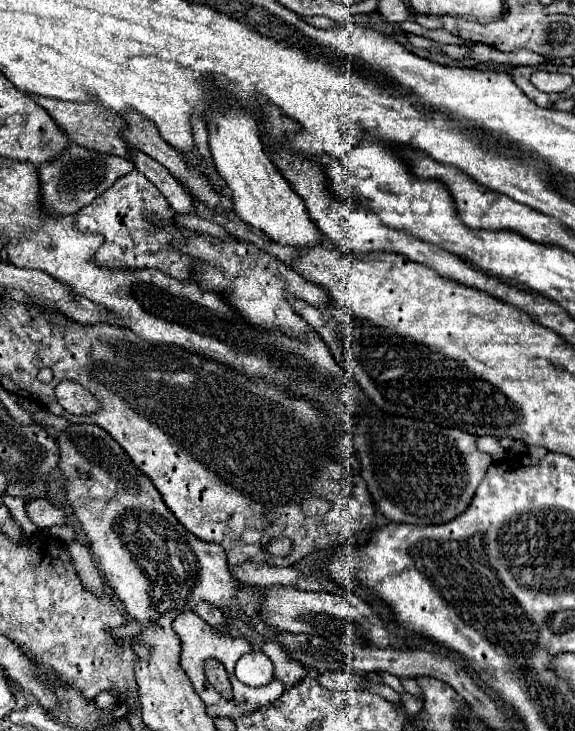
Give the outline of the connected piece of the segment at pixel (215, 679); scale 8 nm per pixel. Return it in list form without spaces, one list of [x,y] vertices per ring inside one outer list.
[[[208,660],[206,666],[204,666],[204,672],[206,672],[208,682],[216,688],[216,692],[220,692],[222,698],[232,700],[232,686],[230,686],[226,668],[218,660]]]

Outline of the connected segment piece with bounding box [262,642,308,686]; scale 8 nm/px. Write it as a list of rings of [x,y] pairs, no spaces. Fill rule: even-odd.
[[[268,642],[268,644],[262,648],[262,652],[264,652],[264,654],[272,660],[272,664],[274,664],[274,678],[280,680],[284,686],[294,686],[294,684],[298,684],[300,680],[306,678],[308,670],[306,670],[302,664],[298,664],[298,662],[290,660],[288,656],[284,656],[284,654],[280,652],[280,646],[278,646],[276,642]]]

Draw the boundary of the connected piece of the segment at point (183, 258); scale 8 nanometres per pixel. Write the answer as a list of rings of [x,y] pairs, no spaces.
[[[132,170],[130,174],[122,176],[108,188],[108,192],[102,192],[96,196],[96,200],[88,206],[82,208],[76,218],[78,218],[78,228],[84,232],[100,232],[104,236],[104,244],[96,252],[96,262],[108,268],[158,268],[164,274],[178,278],[178,280],[188,280],[192,278],[192,258],[186,254],[180,254],[174,246],[172,240],[180,238],[182,234],[176,232],[174,226],[166,228],[156,228],[152,226],[146,218],[156,216],[164,220],[172,220],[172,210],[166,198],[162,196],[156,186],[142,176],[142,172]]]

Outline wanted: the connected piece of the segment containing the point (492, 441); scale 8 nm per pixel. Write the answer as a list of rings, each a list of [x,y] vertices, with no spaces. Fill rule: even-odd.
[[[482,436],[482,438],[478,438],[478,442],[480,442],[478,446],[484,452],[488,452],[490,456],[494,456],[494,462],[500,462],[500,460],[506,458],[506,448],[500,446],[498,438],[494,438],[494,436]]]

